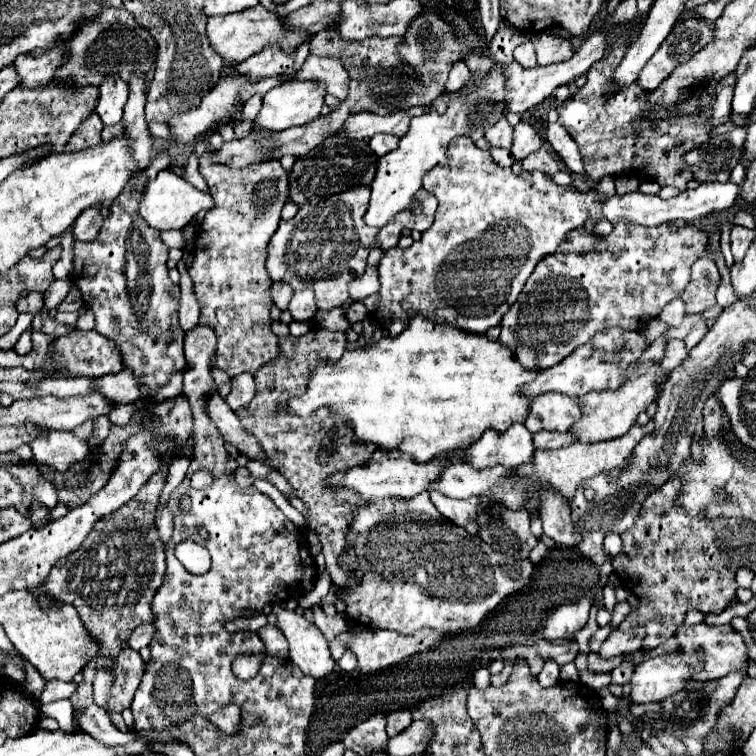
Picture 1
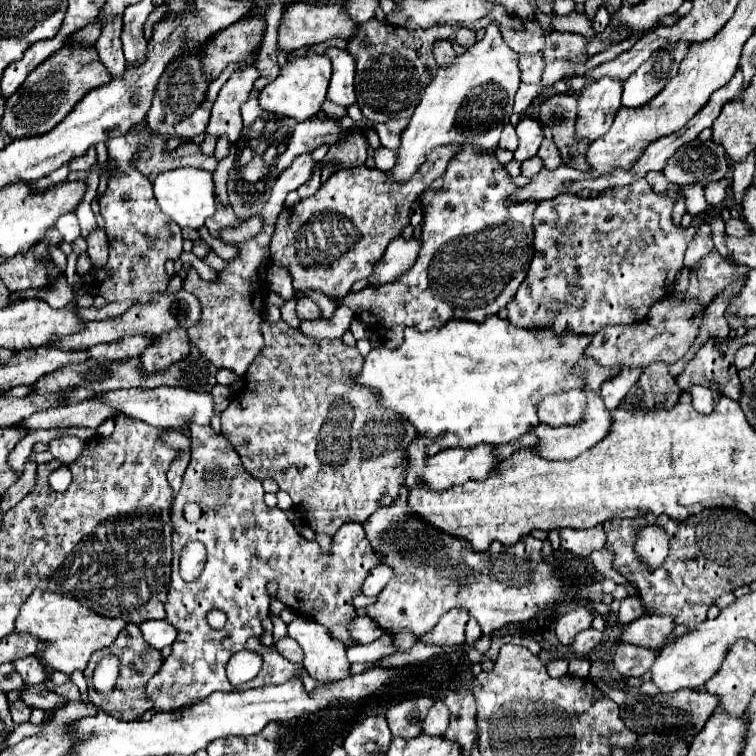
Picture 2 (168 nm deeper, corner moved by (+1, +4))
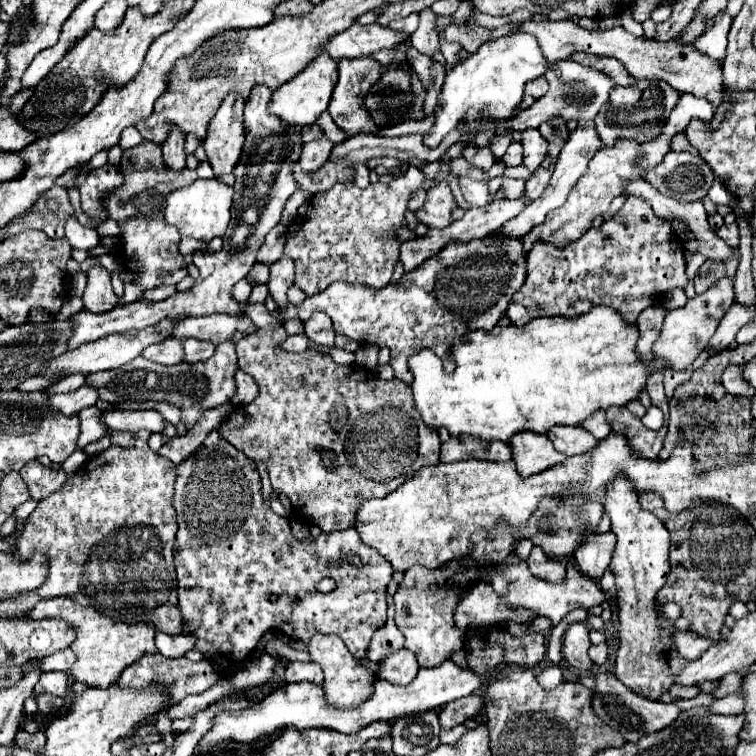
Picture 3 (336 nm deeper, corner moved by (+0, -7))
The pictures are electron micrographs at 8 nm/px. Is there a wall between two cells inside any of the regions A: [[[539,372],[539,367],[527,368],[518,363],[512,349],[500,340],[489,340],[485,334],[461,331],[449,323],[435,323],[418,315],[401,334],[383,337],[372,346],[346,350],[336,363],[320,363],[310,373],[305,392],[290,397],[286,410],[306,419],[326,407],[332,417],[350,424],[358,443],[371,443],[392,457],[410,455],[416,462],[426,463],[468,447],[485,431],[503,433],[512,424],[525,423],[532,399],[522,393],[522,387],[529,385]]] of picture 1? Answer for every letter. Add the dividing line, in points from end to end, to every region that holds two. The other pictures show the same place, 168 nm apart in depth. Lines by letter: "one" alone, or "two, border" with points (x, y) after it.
A: one

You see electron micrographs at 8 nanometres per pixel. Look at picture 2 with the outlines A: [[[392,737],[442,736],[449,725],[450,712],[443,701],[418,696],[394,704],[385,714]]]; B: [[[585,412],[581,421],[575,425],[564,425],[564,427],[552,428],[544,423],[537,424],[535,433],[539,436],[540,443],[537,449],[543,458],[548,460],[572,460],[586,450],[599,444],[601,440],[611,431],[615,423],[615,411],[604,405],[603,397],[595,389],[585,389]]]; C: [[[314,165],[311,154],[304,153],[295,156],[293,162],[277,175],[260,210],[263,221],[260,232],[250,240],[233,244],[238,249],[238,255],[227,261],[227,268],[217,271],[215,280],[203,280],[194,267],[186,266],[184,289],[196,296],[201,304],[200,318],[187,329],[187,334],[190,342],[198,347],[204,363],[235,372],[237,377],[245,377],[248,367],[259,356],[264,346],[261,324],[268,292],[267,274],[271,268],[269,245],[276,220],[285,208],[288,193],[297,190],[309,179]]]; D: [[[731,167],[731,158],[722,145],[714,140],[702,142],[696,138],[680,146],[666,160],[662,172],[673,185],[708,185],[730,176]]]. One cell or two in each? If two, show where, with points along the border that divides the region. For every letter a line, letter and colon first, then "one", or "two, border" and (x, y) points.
A: two, border (435, 701), (427, 709), (421, 721), (421, 734)
B: one
C: one
D: one

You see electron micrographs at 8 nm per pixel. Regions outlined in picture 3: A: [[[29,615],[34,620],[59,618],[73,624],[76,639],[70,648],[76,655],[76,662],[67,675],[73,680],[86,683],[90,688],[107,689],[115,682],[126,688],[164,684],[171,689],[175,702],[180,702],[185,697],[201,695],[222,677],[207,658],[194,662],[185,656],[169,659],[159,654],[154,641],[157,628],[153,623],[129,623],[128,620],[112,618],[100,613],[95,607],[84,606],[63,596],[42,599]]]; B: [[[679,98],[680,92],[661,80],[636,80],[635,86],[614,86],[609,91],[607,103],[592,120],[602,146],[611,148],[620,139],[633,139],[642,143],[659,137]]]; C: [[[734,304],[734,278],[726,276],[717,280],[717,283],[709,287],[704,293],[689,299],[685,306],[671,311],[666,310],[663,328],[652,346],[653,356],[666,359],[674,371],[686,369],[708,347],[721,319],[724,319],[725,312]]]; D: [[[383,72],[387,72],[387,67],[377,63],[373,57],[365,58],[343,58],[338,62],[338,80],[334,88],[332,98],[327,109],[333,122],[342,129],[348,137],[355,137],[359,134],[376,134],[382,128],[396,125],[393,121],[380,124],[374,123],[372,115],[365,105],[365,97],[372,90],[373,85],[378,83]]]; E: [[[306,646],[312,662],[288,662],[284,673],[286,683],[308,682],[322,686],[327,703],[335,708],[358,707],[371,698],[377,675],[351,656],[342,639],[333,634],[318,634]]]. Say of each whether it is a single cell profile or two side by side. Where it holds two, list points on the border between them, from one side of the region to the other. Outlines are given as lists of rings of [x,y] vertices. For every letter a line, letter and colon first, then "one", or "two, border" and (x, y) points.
A: two, border (157, 652), (145, 654), (135, 662), (132, 662), (118, 676), (117, 681)
B: one
C: one
D: one
E: two, border (312, 662), (314, 661), (323, 673), (322, 686)

